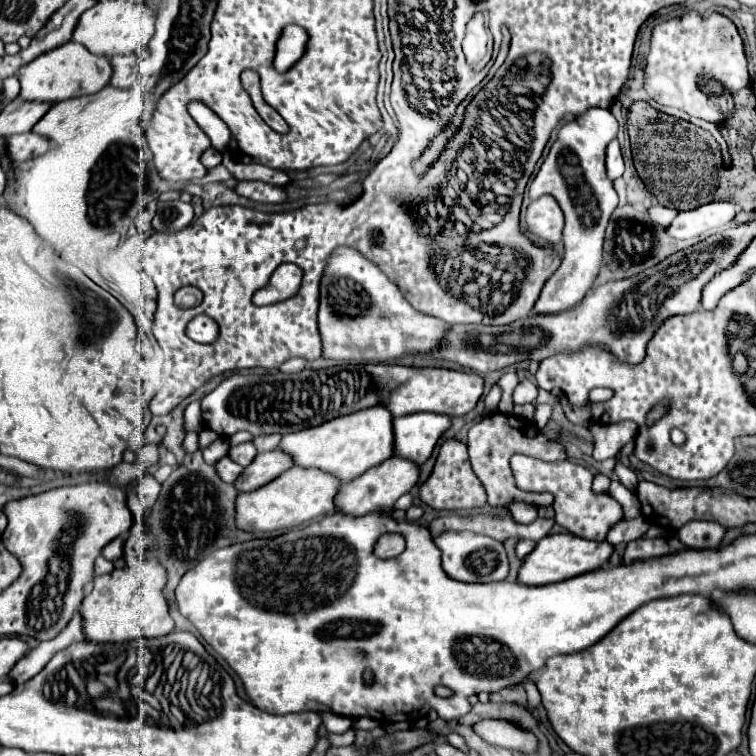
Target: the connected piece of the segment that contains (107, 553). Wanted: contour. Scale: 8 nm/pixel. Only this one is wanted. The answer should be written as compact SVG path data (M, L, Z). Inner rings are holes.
M113 539L111 545L107 545L103 549L103 557L109 561L115 561L119 557L123 557L123 539Z

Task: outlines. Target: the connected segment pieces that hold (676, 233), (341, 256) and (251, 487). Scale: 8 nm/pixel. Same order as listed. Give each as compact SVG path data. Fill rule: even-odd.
M727 201L705 203L705 205L697 207L697 209L677 213L677 217L669 225L667 233L673 239L699 237L699 235L703 235L703 233L731 221L735 217L735 213L737 213L737 207L733 203L727 203Z
M339 247L335 255L327 261L327 271L321 279L321 305L319 305L319 333L323 339L323 357L337 361L355 361L355 363L383 363L401 359L405 355L425 355L437 351L447 343L447 333L451 325L415 311L403 293L393 285L385 273L381 273L373 263L369 263L363 255L357 255L355 249Z
M275 449L275 451L269 451L269 453L259 453L253 459L253 463L247 469L243 469L243 473L235 479L233 485L239 493L255 491L255 489L263 487L265 483L273 481L275 477L279 477L289 467L293 467L293 461L283 451Z

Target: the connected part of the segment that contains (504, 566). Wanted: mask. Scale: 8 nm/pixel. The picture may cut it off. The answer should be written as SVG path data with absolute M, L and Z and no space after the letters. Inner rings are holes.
M447 531L447 535L439 535L435 543L443 553L443 569L451 579L465 583L489 583L503 581L509 573L505 547L497 539L485 535L471 535L469 531Z

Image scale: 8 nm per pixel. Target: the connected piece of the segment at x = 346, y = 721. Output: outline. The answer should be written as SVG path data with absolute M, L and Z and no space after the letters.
M321 711L319 715L321 715L321 719L323 719L325 729L331 731L331 733L345 733L345 731L351 727L351 719L349 719L349 717L335 715L335 713L331 713L331 711Z

